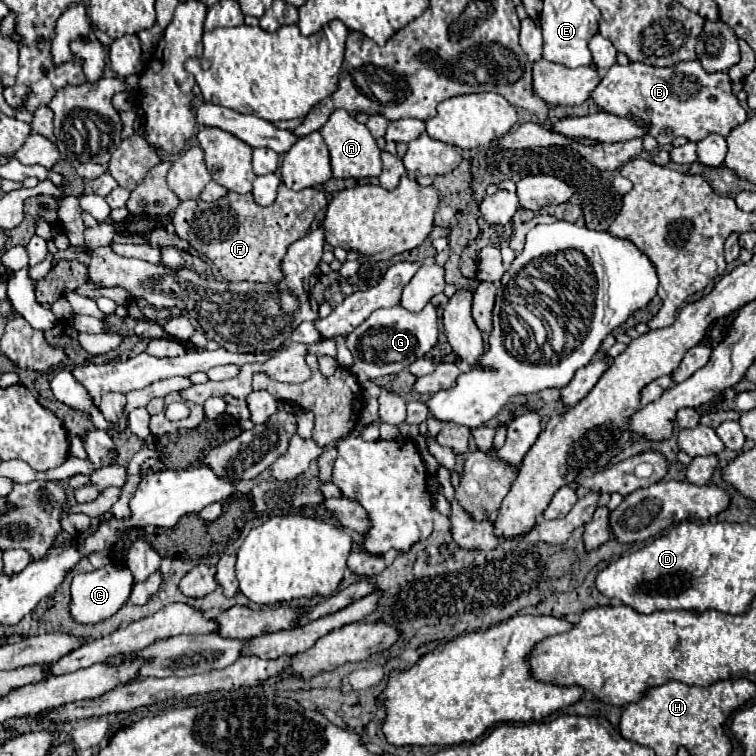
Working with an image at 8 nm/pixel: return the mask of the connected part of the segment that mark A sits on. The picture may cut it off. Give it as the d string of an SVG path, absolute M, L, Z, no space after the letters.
M336 110L328 122L320 128L320 134L330 150L332 160L332 174L334 178L370 178L382 174L382 160L380 160L380 148L376 146L376 140L368 132L368 128L360 122L356 122L354 116L350 116L346 110Z

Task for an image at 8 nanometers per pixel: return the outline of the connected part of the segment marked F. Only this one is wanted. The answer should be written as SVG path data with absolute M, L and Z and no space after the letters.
M284 184L278 186L278 198L272 206L258 206L252 194L228 192L216 202L186 200L180 202L172 216L176 234L186 240L198 254L210 258L224 280L228 282L272 282L282 278L280 262L288 246L304 238L310 230L314 216L326 208L324 192L316 188L290 190Z

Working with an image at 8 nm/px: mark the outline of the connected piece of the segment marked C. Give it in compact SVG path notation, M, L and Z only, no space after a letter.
M108 564L108 566L102 566L100 570L76 574L70 584L70 598L72 598L70 600L70 616L74 618L74 622L86 624L86 626L108 620L124 606L124 602L130 596L132 586L134 586L132 572L126 566Z

